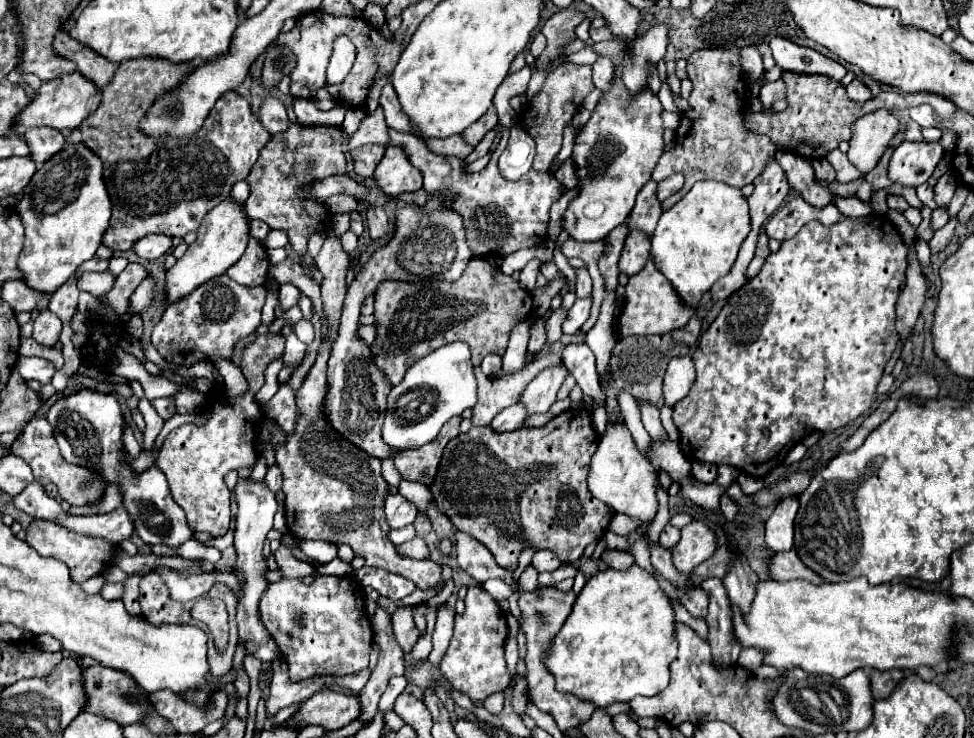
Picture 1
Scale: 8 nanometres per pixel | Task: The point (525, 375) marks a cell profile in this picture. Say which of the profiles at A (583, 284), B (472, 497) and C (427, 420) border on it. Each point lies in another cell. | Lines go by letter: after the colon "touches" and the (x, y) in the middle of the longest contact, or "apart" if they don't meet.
A: apart
B: touches (481, 426)
C: touches (476, 386)

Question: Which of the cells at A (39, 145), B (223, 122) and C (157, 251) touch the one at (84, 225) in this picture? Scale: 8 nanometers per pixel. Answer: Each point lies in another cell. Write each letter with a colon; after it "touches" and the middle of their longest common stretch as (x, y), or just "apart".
A: touches (53, 154)
B: touches (105, 186)
C: apart

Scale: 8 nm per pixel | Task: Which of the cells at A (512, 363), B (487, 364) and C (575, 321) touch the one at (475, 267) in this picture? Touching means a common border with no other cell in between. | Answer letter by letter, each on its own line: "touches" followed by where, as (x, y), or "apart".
A: touches (510, 333)
B: touches (487, 354)
C: apart

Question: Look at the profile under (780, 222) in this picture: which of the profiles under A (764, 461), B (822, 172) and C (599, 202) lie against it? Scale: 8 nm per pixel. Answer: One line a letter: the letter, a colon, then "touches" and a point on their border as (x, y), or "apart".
A: touches (810, 221)
B: apart
C: apart

